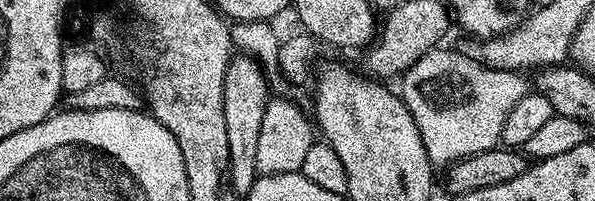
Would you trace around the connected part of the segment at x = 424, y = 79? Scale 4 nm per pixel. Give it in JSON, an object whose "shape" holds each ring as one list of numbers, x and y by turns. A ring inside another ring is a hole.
{"shape":[[446,47,431,48,428,54,424,54,424,58,417,60,400,77,400,83,402,83,400,98,412,114,416,122,416,130,420,130,424,150,428,154,430,163,435,166,449,166,456,160,463,160,472,154,480,154,484,150,499,147,504,118,508,116,512,106,520,98,524,98,528,91,525,75,521,71,489,69,488,66,473,61,465,51,453,52]]}

